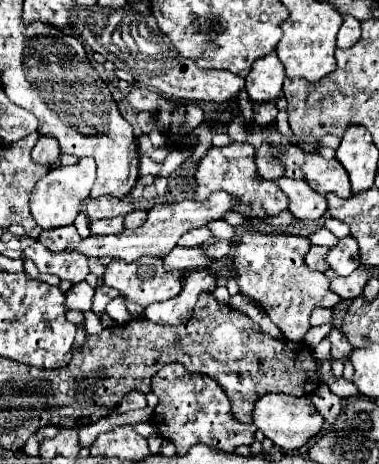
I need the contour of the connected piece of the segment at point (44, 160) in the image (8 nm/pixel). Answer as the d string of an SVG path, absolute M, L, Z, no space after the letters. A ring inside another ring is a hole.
M40 136L40 140L32 148L32 160L42 166L54 166L60 160L58 142L52 136Z

